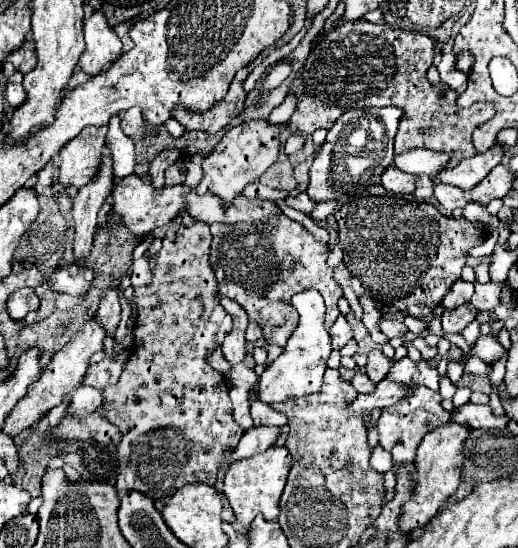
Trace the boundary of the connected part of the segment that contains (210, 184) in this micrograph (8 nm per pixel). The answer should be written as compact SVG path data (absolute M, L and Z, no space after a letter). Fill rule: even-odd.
M253 119L241 123L225 133L225 137L215 145L213 153L207 155L201 163L203 179L197 185L201 193L215 193L223 201L239 195L247 183L259 179L279 157L279 129L281 125L273 125L267 119Z

